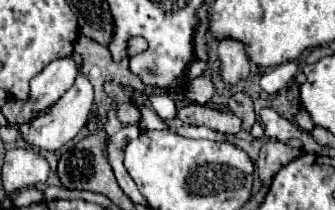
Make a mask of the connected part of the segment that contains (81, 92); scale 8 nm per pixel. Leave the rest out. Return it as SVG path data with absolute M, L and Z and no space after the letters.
M78 73L72 89L68 89L46 115L36 117L28 125L22 125L20 133L26 141L44 141L44 147L58 147L60 149L66 141L70 141L86 125L88 115L92 113L92 101L94 101L92 85L90 85L90 81L86 79L84 73Z

